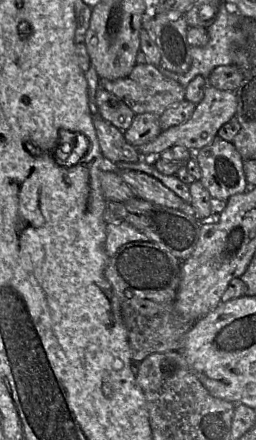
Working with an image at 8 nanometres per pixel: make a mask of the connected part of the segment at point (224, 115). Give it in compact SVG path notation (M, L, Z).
M207 82L202 101L196 104L192 116L184 123L170 127L160 132L151 142L139 146L137 149L142 158L157 157L162 151L174 145L181 145L196 152L202 147L209 145L218 135L222 125L235 117L237 99L235 91L219 90Z

